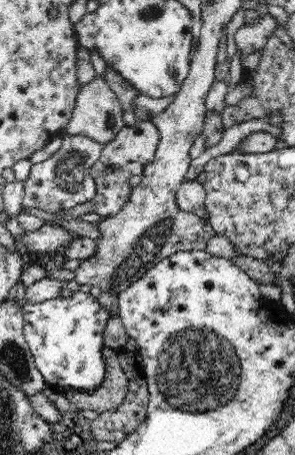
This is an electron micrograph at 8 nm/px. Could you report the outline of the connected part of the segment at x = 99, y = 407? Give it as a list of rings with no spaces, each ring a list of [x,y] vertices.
[[[105,347],[102,355],[106,364],[106,375],[99,388],[89,394],[72,390],[62,393],[75,409],[89,415],[97,415],[115,410],[123,404],[128,393],[129,381],[118,354],[119,351]]]

